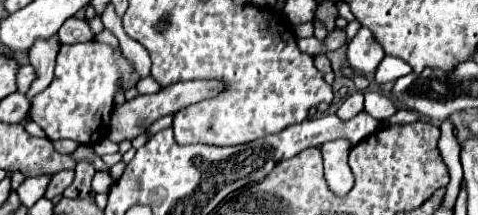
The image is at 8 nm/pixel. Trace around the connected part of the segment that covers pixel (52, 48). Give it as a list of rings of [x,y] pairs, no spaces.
[[[54,35],[54,39],[44,39],[44,41],[36,41],[36,45],[32,45],[32,49],[28,51],[30,55],[30,65],[34,67],[36,79],[32,81],[26,97],[32,101],[38,93],[42,93],[50,81],[54,79],[54,61],[58,55],[58,47],[60,41]]]

